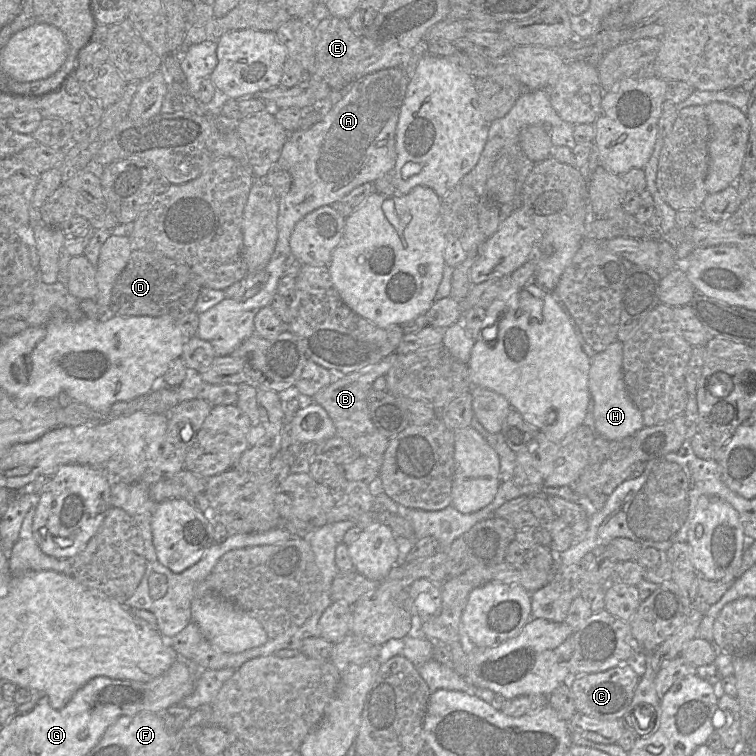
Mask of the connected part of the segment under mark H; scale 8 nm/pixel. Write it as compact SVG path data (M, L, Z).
M615 341L591 358L589 371L590 400L598 435L608 441L634 436L644 427L643 417L626 389L623 377L623 343Z

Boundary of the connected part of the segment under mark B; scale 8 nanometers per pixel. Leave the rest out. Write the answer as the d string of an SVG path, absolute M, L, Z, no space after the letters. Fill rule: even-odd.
M395 352L365 369L336 377L312 398L312 401L321 405L332 419L336 428L336 436L346 440L361 456L375 461L379 465L379 470L389 439L383 436L373 424L367 397L373 388L374 381L380 376L386 376L398 356L399 354Z

